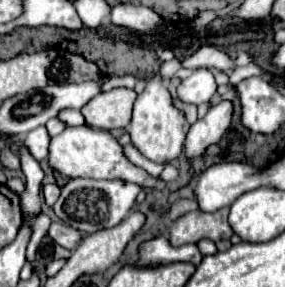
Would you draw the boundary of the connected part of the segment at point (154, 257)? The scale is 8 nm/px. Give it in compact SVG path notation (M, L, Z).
M157 237L153 241L143 243L139 265L165 265L165 263L175 263L175 261L189 261L193 265L199 265L201 257L203 255L196 244L171 247L165 237Z

